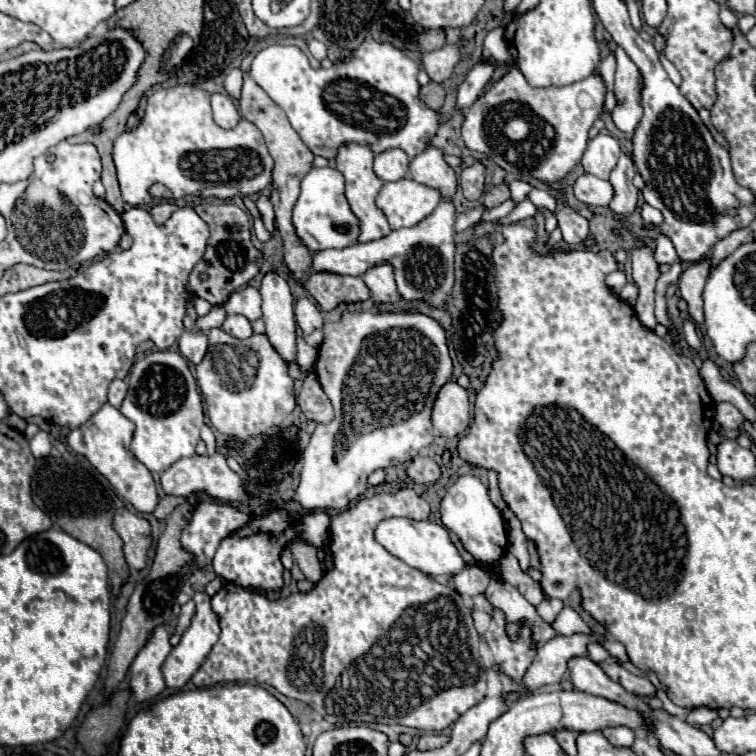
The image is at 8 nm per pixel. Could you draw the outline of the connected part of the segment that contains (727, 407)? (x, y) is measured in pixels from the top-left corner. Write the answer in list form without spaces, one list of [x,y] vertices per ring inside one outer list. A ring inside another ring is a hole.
[[[720,402],[714,406],[714,418],[720,422],[722,430],[732,430],[732,428],[740,428],[744,422],[742,412],[730,404],[730,402]]]

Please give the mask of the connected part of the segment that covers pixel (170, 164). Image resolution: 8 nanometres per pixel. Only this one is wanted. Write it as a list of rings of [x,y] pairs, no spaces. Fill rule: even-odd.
[[[192,84],[162,88],[150,94],[142,122],[134,130],[130,132],[126,130],[124,134],[116,138],[112,158],[114,158],[124,202],[138,208],[150,206],[150,186],[154,184],[164,184],[166,188],[170,188],[174,200],[186,198],[188,194],[200,196],[200,198],[214,196],[220,200],[228,200],[238,194],[252,196],[272,184],[272,168],[274,168],[274,160],[258,128],[254,128],[252,122],[248,122],[246,118],[242,118],[236,128],[230,128],[230,130],[220,128],[212,120],[210,94]]]

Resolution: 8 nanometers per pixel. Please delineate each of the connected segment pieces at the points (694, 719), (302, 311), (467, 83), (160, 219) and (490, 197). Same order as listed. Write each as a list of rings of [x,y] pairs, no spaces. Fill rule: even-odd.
[[[695,708],[690,712],[686,720],[693,726],[704,726],[704,724],[710,724],[716,716],[718,716],[718,712],[712,710],[712,708]]]
[[[300,298],[294,304],[294,314],[296,314],[296,322],[302,328],[304,336],[312,334],[316,328],[322,328],[322,324],[324,324],[324,312],[310,298]]]
[[[478,62],[466,76],[466,80],[460,84],[458,88],[458,102],[456,102],[456,108],[462,110],[462,108],[468,108],[472,106],[478,96],[482,94],[486,82],[490,80],[494,72],[494,66],[492,64],[484,64],[484,62]]]
[[[160,202],[160,204],[154,204],[154,206],[150,208],[150,214],[152,214],[152,218],[154,218],[158,224],[164,224],[164,220],[168,220],[168,216],[170,216],[176,208],[178,208],[176,204]]]
[[[502,184],[502,186],[494,186],[490,192],[484,194],[484,198],[482,198],[482,206],[490,210],[490,208],[494,208],[494,206],[500,206],[500,204],[506,202],[508,198],[510,198],[510,190],[508,190],[506,184]]]

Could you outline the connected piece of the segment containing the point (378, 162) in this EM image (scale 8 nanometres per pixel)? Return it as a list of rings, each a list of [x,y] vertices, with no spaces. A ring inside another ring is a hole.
[[[390,148],[390,150],[384,150],[384,152],[376,154],[374,172],[384,182],[394,182],[394,180],[400,180],[400,178],[408,176],[408,164],[410,164],[410,158],[406,156],[404,150]]]

